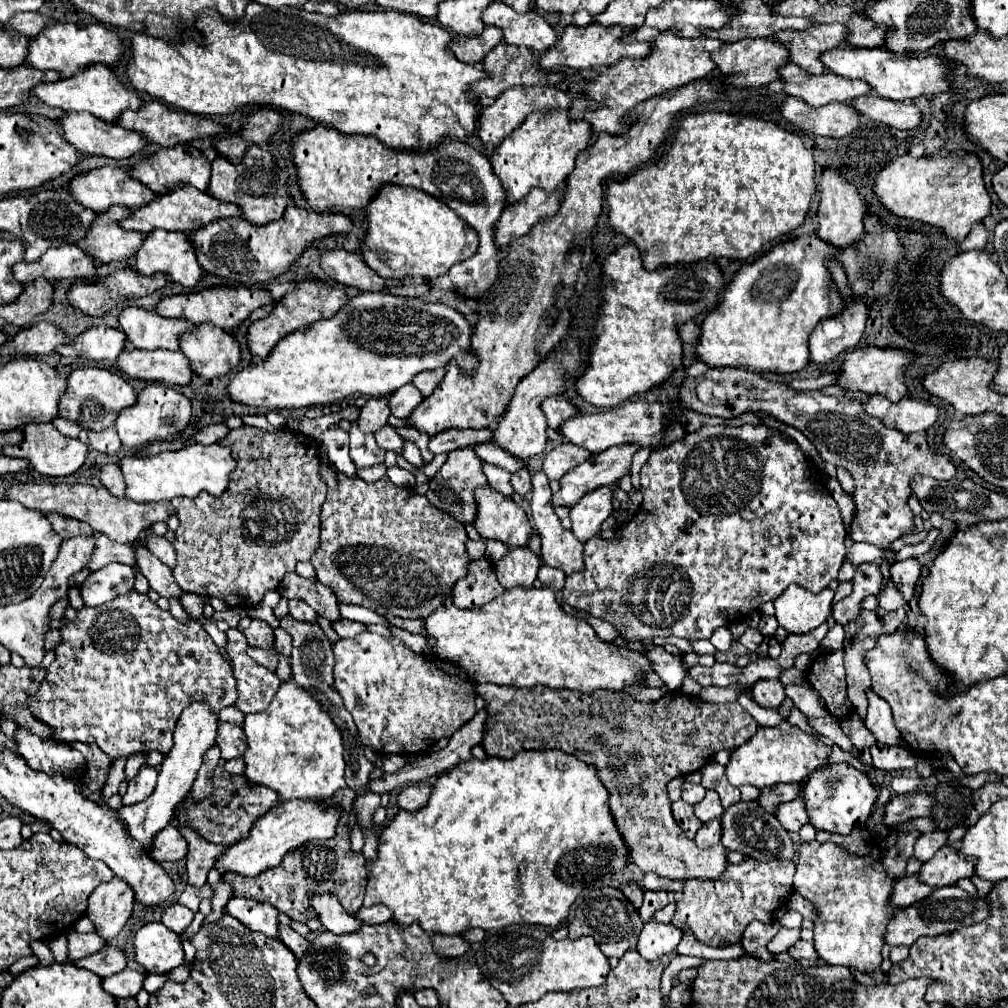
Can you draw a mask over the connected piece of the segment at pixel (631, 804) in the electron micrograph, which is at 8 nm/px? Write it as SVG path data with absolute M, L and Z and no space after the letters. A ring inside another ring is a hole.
M476 684L478 696L484 698L488 708L486 732L482 746L488 756L512 758L520 748L526 750L564 750L588 764L598 768L598 776L610 792L610 808L616 816L616 824L624 840L628 840L632 862L642 872L654 872L662 878L674 882L688 880L718 880L726 866L726 848L716 844L710 850L700 850L692 840L688 840L682 828L676 824L670 808L670 798L666 784L676 776L686 776L706 766L712 756L720 750L732 750L748 742L758 730L758 722L738 704L706 704L696 702L682 690L666 692L658 702L644 704L636 702L632 696L620 696L618 692L596 692L596 696L580 696L580 692L552 692L550 688L516 688L516 686L496 686L496 684Z

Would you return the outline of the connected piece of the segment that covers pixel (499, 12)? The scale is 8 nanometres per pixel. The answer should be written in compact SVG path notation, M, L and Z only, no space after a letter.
M492 2L484 12L484 24L502 28L504 40L514 46L546 52L556 44L554 28L534 10L518 14L504 2Z

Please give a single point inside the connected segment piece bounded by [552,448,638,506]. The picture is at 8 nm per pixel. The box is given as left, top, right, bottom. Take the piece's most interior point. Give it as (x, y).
(599, 469)

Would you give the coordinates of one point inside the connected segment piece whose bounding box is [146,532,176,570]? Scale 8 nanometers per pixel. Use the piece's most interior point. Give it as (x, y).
(160, 547)

